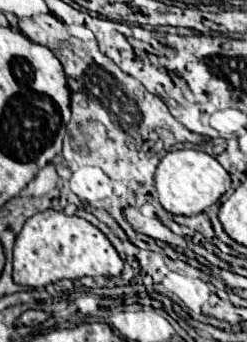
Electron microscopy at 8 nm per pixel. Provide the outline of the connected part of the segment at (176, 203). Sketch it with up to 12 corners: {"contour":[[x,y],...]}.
{"contour":[[202,150],[168,152],[156,168],[160,204],[194,216],[230,188]]}

